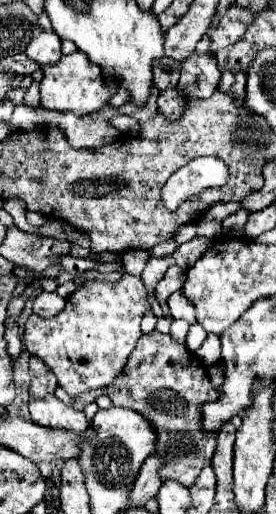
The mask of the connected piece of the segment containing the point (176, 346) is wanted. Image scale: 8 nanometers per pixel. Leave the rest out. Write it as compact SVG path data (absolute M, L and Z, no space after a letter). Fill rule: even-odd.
M158 331L138 339L124 371L108 385L108 397L114 405L134 409L154 425L158 433L156 453L168 453L168 465L164 465L160 475L164 479L174 479L184 487L192 487L200 471L212 461L216 437L204 435L202 429L198 429L198 423L200 405L216 399L216 393L200 359L182 343Z

